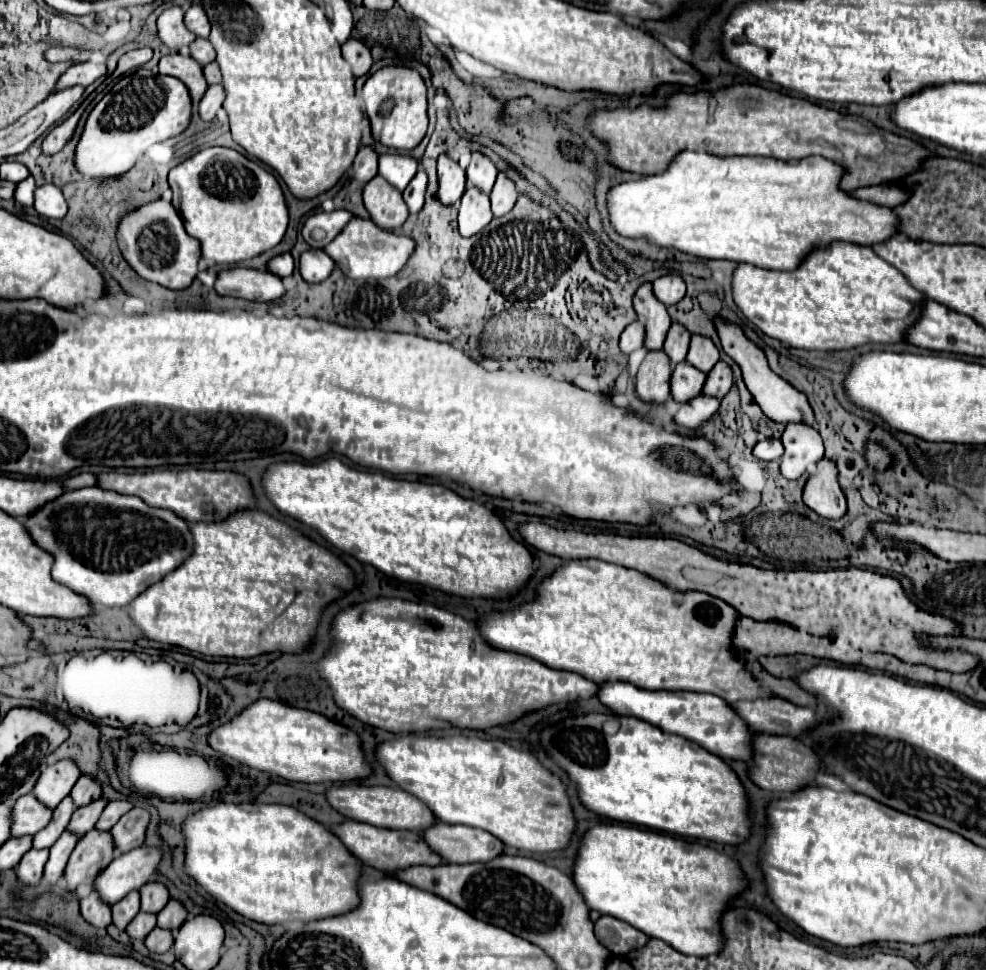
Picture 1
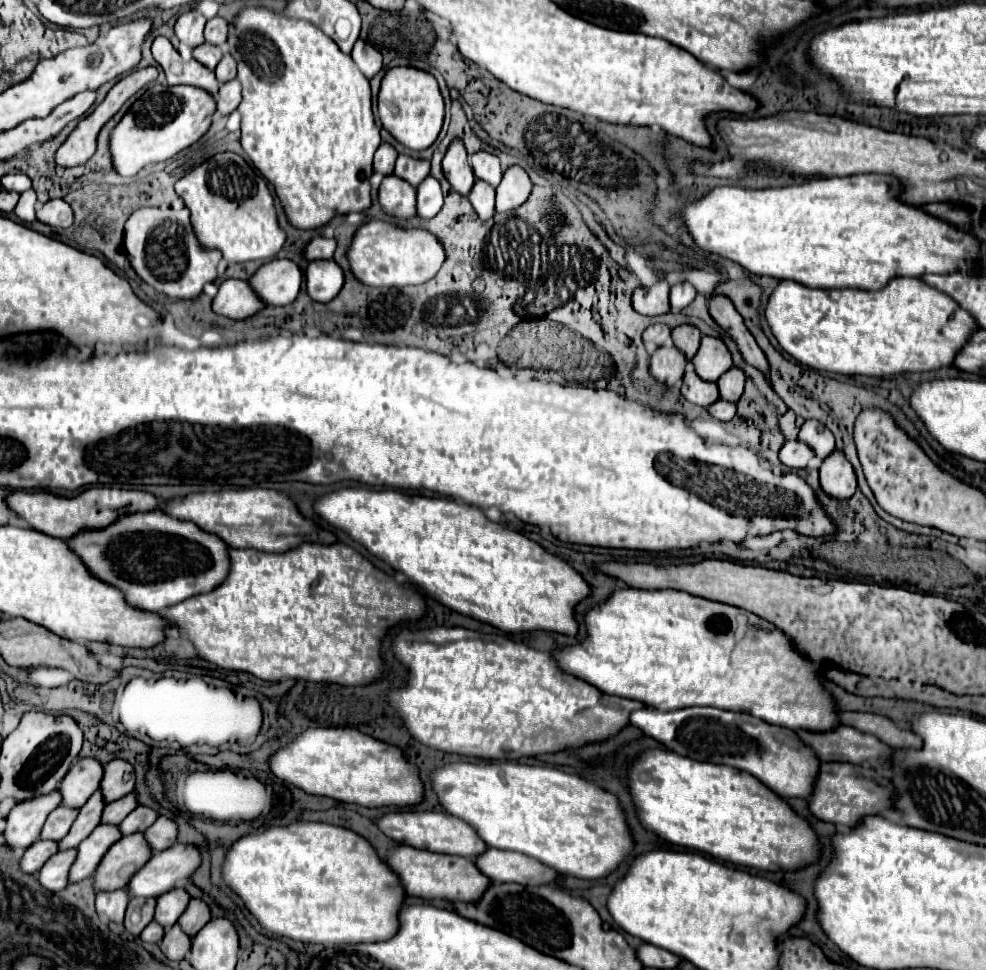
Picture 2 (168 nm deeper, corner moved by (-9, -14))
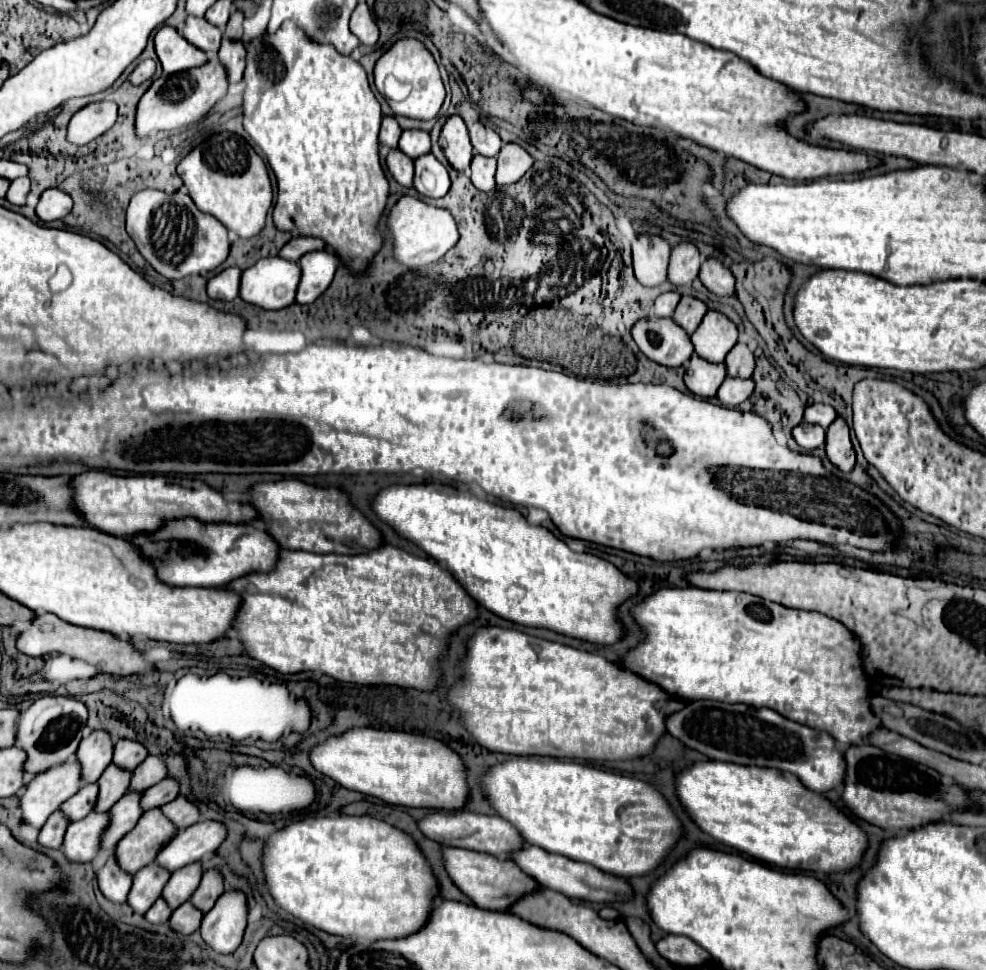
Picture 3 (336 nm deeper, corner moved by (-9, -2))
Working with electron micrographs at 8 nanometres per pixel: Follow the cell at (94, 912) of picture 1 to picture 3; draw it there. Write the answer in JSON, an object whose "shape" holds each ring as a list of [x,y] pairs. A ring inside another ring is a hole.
{"shape":[[[112,854],[106,864],[102,866],[102,870],[98,872],[98,886],[100,886],[100,892],[110,900],[110,902],[126,902],[128,898],[128,892],[132,888],[132,874],[124,872],[120,866],[118,866],[118,860],[116,856]]]}

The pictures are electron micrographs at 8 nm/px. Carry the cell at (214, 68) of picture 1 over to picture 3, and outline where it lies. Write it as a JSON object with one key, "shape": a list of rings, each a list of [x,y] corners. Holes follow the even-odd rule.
{"shape":[[[234,10],[230,14],[230,20],[228,20],[228,26],[226,26],[224,36],[226,38],[232,38],[232,40],[238,40],[242,36],[242,22],[244,22],[244,14],[240,10]]]}

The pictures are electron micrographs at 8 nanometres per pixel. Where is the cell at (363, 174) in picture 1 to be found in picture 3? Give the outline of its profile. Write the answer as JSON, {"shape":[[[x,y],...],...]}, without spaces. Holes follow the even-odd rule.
{"shape":[[[384,116],[382,126],[380,126],[380,142],[388,148],[396,148],[400,134],[402,134],[402,128],[398,126],[396,118],[394,116]]]}

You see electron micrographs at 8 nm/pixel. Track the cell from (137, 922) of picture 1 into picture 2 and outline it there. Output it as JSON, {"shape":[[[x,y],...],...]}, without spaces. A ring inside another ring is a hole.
{"shape":[[[150,922],[150,924],[142,930],[142,934],[140,934],[140,938],[142,938],[144,942],[150,942],[150,944],[160,942],[162,936],[164,936],[164,928],[162,928],[158,922]]]}

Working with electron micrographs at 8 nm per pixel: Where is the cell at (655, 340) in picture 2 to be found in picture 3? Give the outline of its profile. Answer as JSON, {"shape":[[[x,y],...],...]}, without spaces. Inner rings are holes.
{"shape":[[[664,292],[664,294],[660,294],[656,298],[656,312],[654,312],[654,316],[656,318],[672,316],[674,310],[676,310],[676,306],[678,306],[678,302],[680,302],[680,298],[682,296],[678,292]]]}

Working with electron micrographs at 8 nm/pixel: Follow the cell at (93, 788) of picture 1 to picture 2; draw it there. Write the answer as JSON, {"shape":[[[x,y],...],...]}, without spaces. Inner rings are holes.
{"shape":[[[112,760],[104,766],[100,792],[106,804],[130,794],[134,788],[134,770],[126,760]]]}

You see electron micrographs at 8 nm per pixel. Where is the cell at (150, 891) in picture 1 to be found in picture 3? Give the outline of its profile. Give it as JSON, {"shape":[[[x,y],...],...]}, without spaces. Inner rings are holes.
{"shape":[[[194,862],[190,866],[186,866],[186,868],[180,868],[178,872],[174,872],[170,876],[168,884],[164,886],[162,898],[168,902],[168,906],[172,910],[176,910],[180,904],[184,904],[194,894],[194,890],[200,884],[202,874],[204,874],[202,864],[200,862]]]}

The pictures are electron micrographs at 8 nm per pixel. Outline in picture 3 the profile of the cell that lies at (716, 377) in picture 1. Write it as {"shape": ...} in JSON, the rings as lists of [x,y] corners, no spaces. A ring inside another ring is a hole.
{"shape":[[[738,342],[732,352],[726,356],[726,368],[730,376],[736,378],[748,378],[754,372],[754,354],[750,352],[750,348],[742,342]]]}

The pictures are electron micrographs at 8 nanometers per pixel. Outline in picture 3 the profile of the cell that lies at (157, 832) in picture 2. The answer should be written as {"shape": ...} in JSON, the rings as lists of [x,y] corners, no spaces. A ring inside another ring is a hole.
{"shape":[[[178,796],[176,800],[172,800],[166,806],[162,806],[162,812],[170,820],[174,820],[178,830],[188,828],[188,826],[192,826],[192,824],[196,824],[200,820],[200,810],[184,796]]]}

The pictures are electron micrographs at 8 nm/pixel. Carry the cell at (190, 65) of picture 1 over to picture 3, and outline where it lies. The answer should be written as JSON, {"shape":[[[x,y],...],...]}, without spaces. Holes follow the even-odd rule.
{"shape":[[[162,26],[154,36],[154,44],[156,44],[156,54],[166,74],[190,70],[194,66],[206,64],[208,60],[208,56],[200,48],[194,48],[172,26]]]}

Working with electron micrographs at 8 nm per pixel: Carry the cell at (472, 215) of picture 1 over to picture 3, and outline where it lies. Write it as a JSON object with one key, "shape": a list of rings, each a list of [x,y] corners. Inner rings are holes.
{"shape":[[[474,156],[472,158],[472,182],[478,190],[482,192],[490,192],[496,182],[494,182],[494,174],[496,174],[496,158],[484,158],[484,156]]]}

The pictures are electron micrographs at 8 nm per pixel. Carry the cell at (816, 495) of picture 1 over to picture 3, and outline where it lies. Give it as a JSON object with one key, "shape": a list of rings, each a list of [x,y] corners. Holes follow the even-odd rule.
{"shape":[[[838,416],[830,428],[826,430],[826,454],[834,466],[838,466],[842,472],[850,472],[854,468],[856,456],[850,442],[850,430],[846,420]]]}

